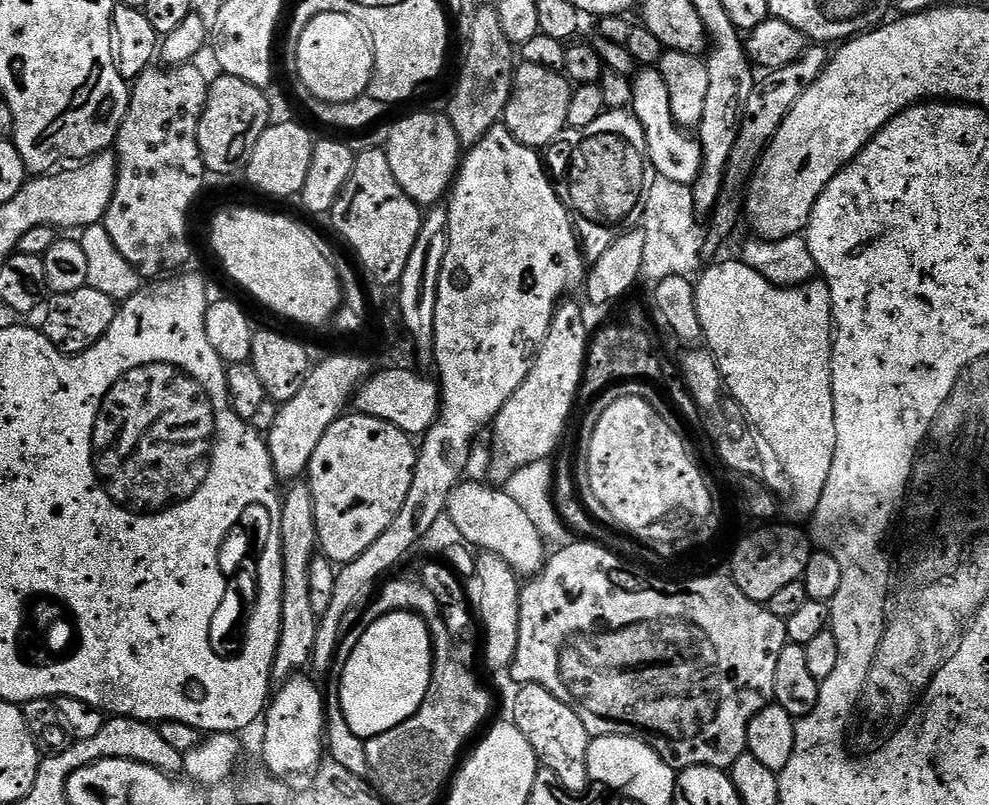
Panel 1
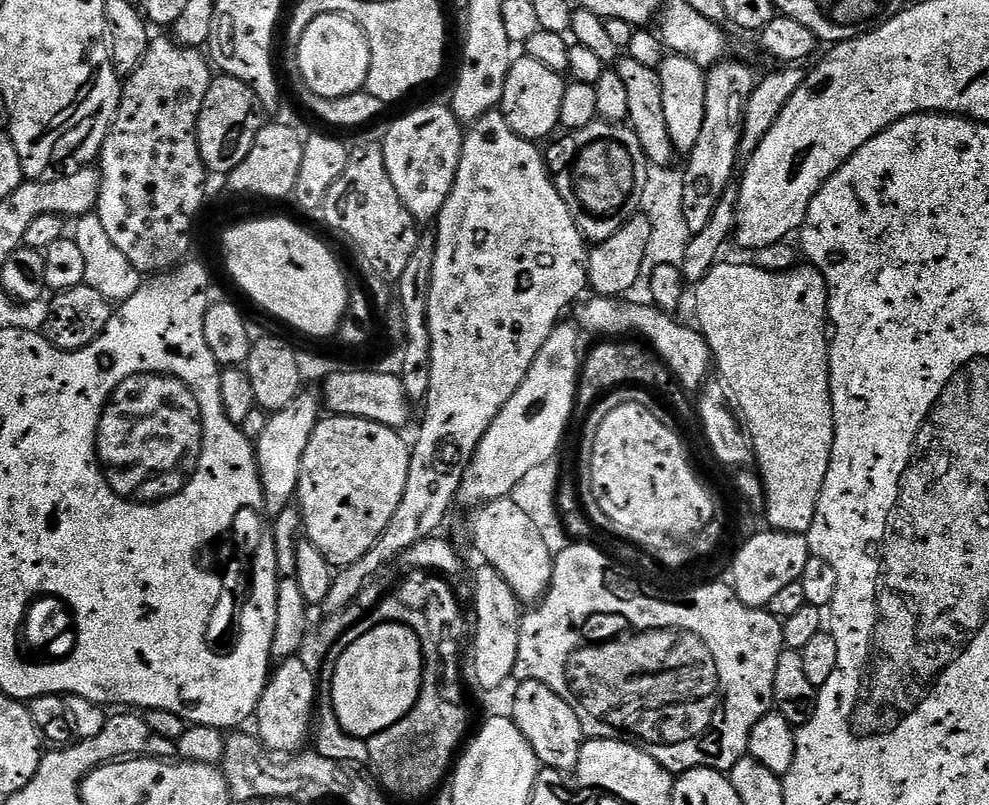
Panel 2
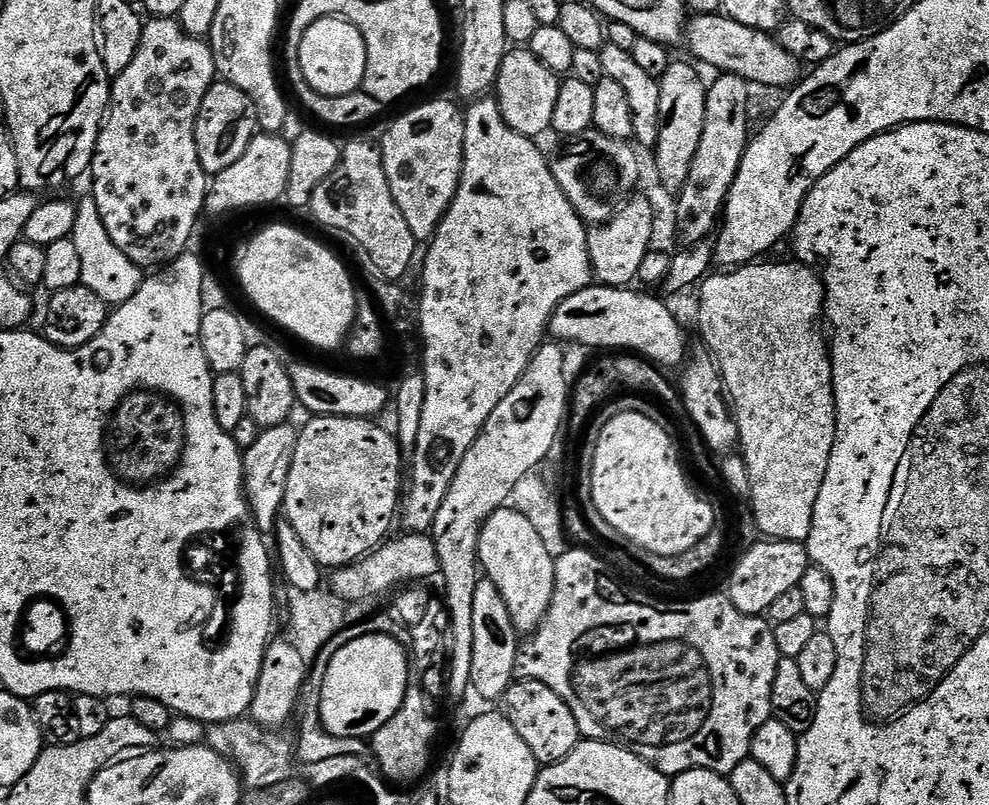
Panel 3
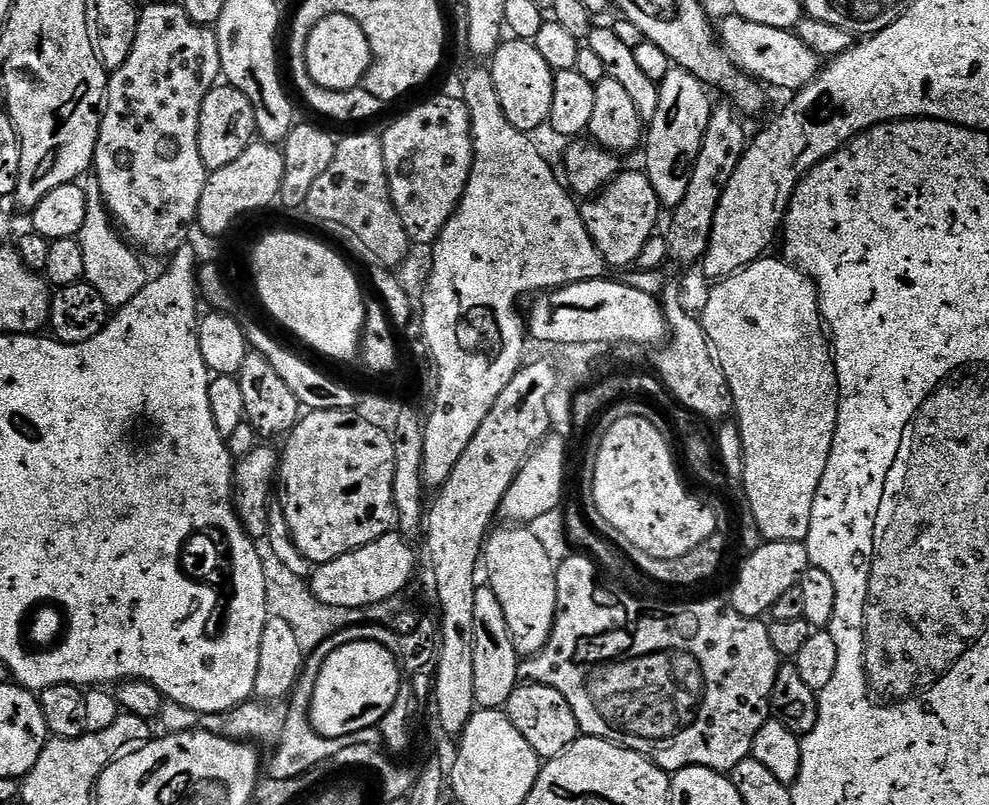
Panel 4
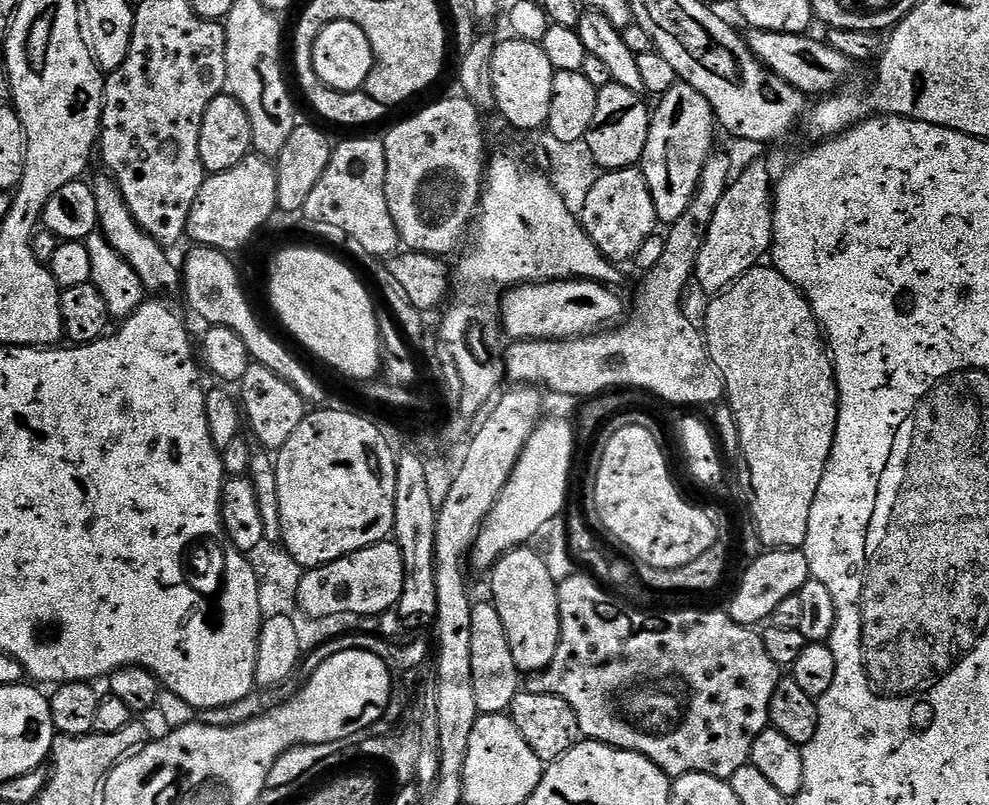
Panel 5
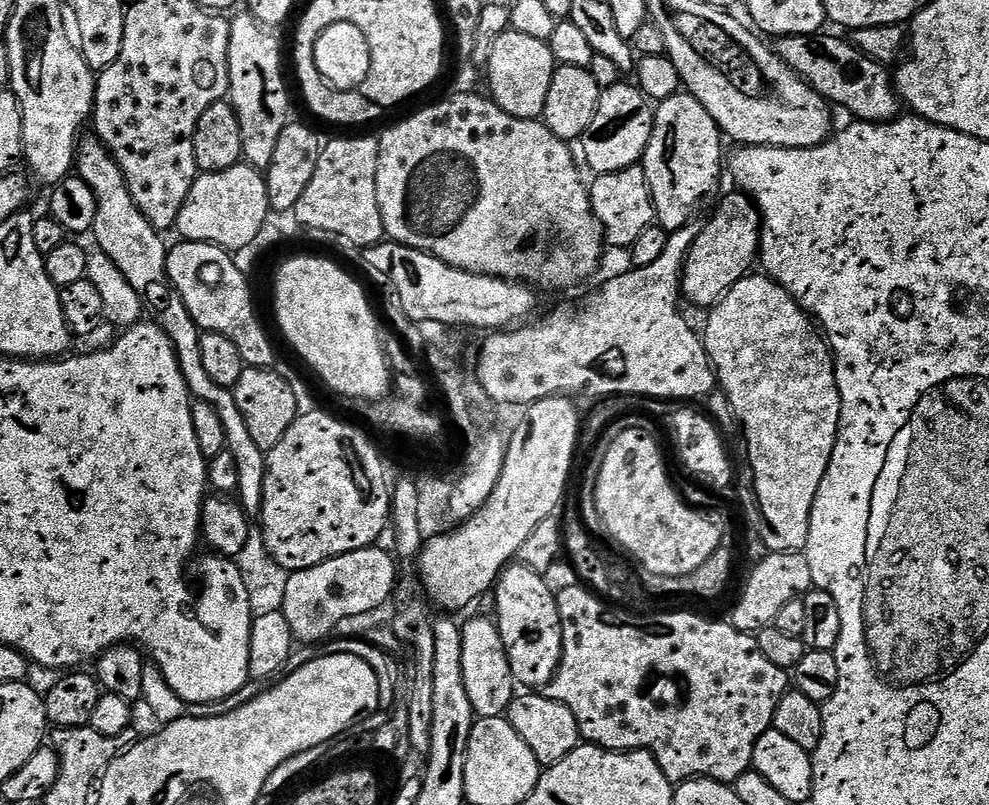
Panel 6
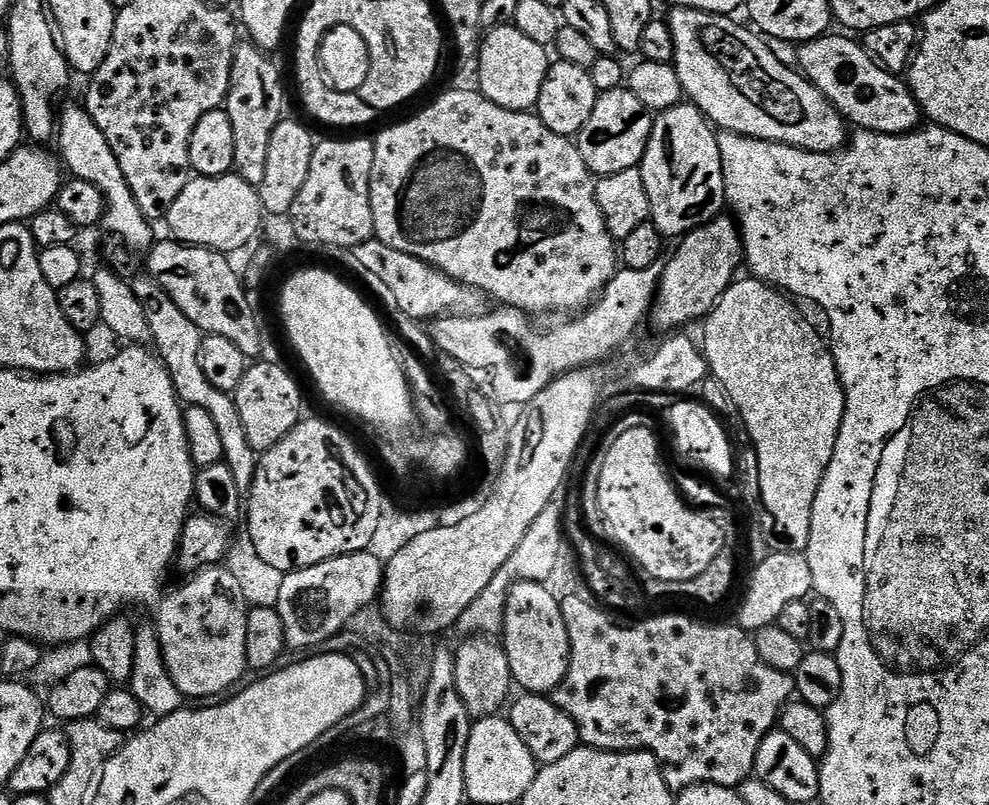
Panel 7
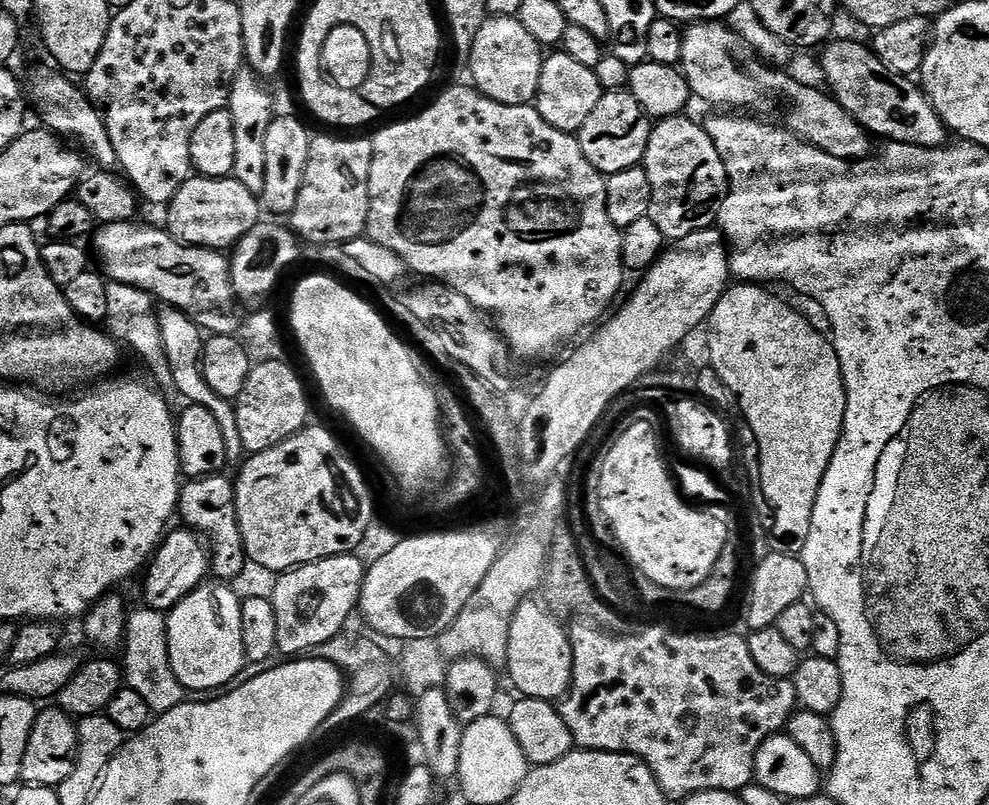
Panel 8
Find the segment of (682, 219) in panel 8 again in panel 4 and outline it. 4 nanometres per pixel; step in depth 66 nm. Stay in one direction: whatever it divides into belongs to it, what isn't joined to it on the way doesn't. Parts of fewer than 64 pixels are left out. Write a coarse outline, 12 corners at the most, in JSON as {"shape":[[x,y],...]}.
{"shape":[[673,66],[643,167],[665,209],[686,198],[714,101]]}

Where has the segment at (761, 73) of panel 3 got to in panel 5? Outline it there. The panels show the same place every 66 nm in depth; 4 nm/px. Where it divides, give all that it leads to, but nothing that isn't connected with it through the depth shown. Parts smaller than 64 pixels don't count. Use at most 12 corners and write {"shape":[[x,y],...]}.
{"shape":[[753,28],[749,50],[771,75],[812,98],[854,68],[812,34]]}

